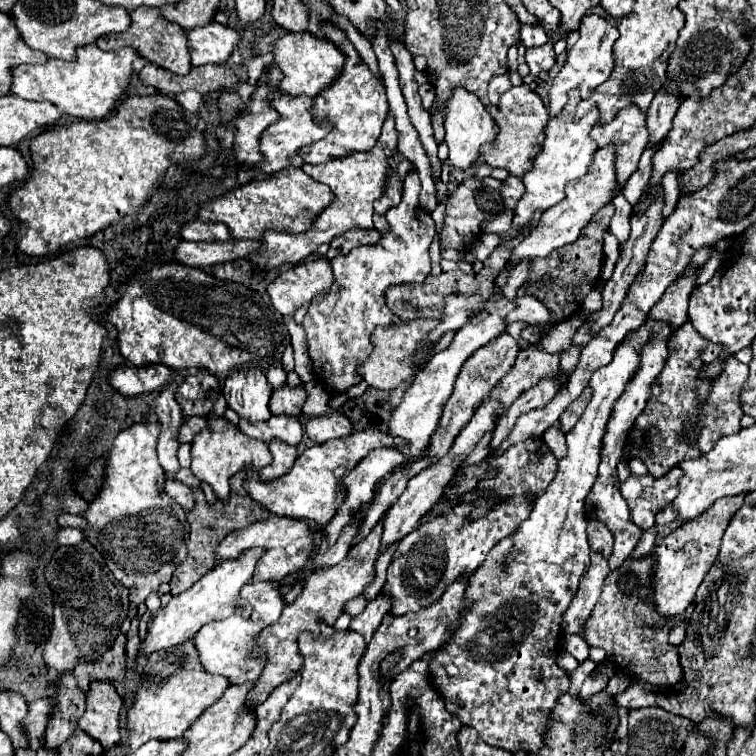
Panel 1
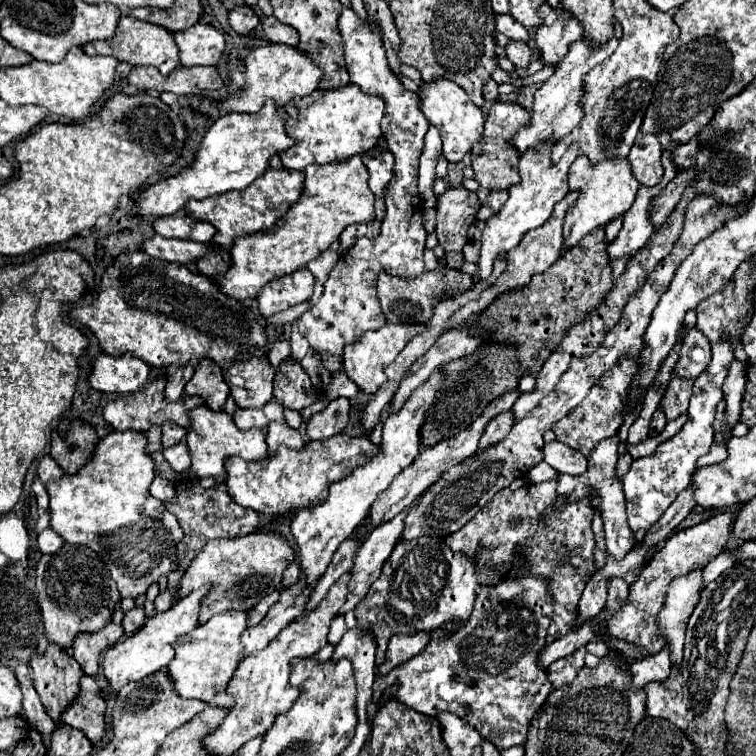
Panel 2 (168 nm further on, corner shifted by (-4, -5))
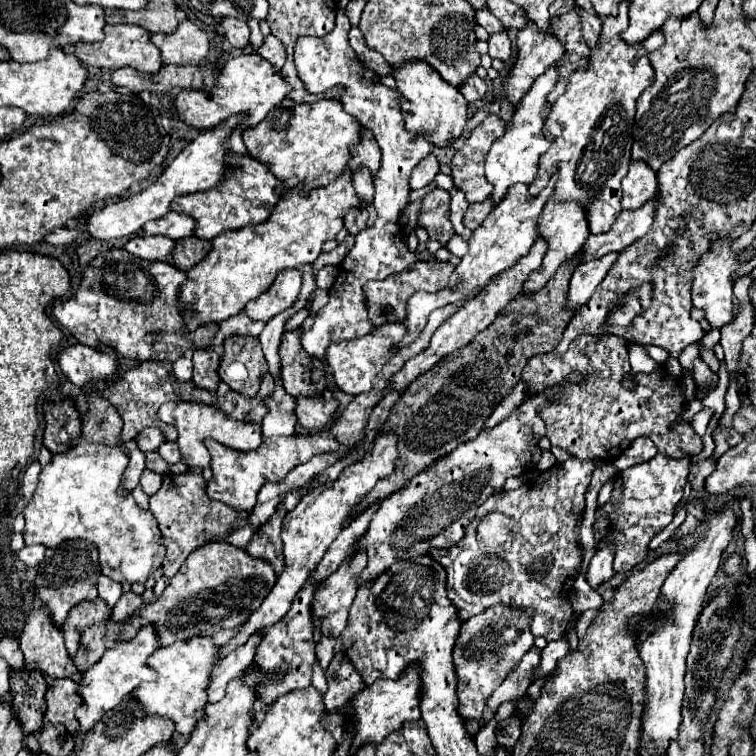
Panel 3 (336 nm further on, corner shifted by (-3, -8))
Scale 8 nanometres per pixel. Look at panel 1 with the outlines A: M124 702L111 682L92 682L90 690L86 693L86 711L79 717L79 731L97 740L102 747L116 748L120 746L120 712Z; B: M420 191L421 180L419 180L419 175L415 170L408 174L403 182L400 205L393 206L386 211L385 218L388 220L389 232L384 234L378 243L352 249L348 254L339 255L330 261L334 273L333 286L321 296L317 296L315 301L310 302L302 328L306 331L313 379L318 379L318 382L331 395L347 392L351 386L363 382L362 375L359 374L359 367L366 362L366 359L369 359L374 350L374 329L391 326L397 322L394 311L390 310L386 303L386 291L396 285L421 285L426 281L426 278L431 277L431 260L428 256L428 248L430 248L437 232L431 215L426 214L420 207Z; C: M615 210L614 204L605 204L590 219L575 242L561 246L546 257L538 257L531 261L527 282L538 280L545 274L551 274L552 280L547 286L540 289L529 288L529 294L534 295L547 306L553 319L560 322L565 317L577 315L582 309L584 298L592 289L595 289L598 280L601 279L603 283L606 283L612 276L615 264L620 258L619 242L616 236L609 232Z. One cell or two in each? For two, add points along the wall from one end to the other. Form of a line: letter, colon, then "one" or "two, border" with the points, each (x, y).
A: one
B: one
C: two, border (608, 231), (602, 239), (603, 262), (599, 278)

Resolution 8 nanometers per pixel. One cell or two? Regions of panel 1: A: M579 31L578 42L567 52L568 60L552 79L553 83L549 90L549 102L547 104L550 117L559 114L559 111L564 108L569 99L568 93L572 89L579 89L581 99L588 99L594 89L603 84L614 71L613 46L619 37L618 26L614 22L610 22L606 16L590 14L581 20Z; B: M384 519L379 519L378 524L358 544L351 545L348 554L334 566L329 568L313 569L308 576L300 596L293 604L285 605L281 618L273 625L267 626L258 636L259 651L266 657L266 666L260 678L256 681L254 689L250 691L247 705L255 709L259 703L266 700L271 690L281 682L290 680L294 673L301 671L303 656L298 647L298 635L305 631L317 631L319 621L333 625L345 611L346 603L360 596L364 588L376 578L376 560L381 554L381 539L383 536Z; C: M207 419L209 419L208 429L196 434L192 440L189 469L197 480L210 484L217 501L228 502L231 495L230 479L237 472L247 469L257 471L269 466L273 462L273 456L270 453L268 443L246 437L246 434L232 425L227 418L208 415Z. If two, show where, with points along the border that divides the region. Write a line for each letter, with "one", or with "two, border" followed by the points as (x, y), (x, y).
A: one
B: one
C: one

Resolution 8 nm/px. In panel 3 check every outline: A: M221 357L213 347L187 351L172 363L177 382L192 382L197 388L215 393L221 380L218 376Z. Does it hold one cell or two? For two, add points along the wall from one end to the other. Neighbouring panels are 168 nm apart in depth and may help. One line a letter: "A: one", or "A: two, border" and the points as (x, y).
A: two, border (194, 351), (191, 354), (193, 364), (192, 381)

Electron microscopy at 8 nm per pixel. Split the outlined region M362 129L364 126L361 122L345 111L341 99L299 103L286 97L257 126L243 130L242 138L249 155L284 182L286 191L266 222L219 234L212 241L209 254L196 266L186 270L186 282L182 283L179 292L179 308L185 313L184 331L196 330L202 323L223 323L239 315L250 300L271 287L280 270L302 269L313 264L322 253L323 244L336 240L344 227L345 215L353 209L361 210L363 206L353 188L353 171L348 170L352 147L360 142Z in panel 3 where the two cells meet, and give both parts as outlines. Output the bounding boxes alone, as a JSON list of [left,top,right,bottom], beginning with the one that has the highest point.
[[242,97,364,191],[179,169,361,331]]

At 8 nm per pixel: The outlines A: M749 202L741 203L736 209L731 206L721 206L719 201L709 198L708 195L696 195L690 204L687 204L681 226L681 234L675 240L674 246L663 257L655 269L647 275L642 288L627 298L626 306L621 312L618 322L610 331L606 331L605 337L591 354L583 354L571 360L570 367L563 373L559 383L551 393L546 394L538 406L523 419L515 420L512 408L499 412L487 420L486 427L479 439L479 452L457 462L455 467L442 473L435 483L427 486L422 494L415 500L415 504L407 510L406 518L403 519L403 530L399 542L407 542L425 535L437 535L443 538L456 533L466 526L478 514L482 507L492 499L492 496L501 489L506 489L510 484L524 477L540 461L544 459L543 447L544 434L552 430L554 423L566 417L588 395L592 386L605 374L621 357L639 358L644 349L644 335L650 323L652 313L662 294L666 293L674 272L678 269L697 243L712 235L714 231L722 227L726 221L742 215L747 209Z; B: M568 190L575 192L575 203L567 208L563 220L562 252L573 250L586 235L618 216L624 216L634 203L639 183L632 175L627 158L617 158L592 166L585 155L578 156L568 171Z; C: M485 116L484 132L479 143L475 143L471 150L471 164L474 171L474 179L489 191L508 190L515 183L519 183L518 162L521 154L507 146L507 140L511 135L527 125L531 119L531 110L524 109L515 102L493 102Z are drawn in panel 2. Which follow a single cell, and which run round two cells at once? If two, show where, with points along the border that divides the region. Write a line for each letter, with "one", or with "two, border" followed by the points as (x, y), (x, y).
A: two, border (515, 420), (500, 440), (479, 451)
B: one
C: one

